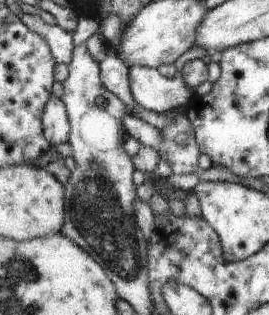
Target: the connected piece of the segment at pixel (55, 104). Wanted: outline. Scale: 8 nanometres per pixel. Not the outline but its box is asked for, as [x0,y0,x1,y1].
[42,94,70,147]

